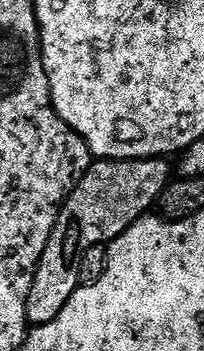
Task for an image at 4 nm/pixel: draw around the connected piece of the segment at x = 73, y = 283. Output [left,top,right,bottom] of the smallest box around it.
[26,157,172,327]

